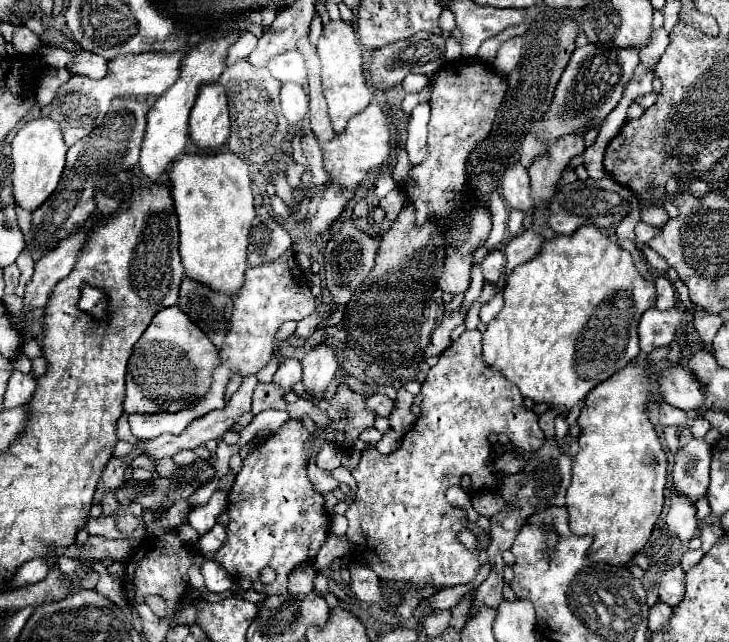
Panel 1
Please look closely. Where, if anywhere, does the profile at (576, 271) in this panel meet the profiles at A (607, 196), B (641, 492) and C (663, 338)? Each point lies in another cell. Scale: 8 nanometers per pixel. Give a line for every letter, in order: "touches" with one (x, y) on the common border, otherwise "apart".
A: touches (581, 226)
B: touches (611, 376)
C: touches (637, 330)

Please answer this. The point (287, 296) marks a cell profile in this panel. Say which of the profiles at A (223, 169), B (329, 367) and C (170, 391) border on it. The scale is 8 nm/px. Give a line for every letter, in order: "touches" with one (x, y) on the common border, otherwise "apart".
A: touches (243, 281)
B: apart
C: touches (187, 406)

